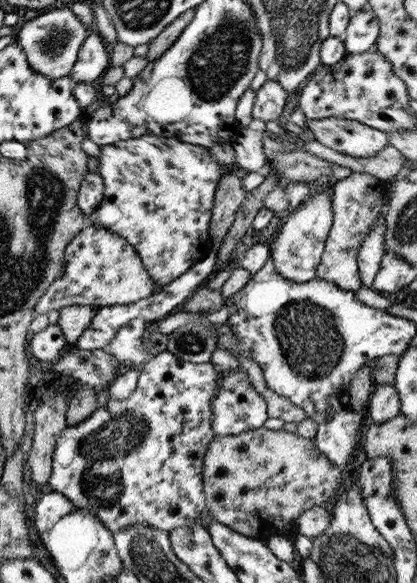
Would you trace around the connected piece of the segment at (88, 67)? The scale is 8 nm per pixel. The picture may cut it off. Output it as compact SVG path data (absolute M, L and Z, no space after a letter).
M90 29L79 47L68 77L73 83L98 83L103 72L109 67L107 50L108 48L98 32Z

